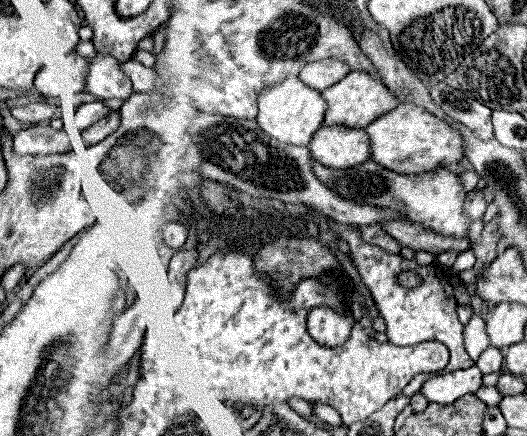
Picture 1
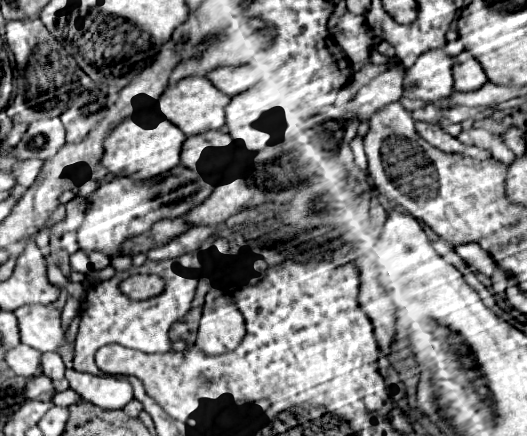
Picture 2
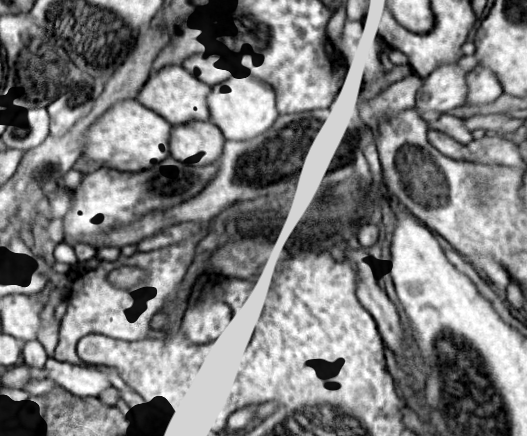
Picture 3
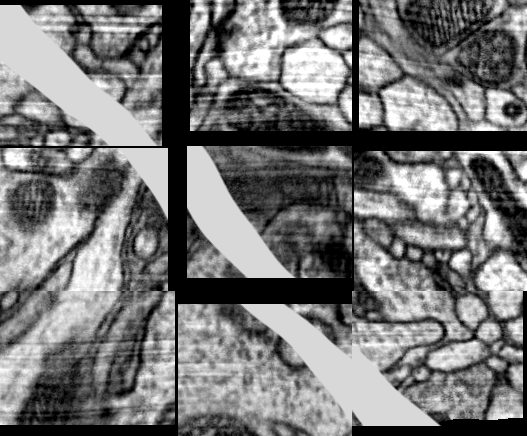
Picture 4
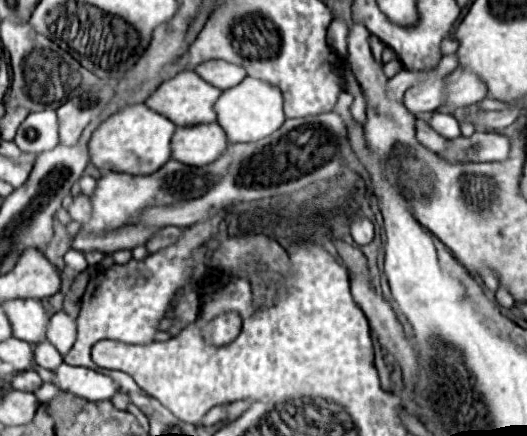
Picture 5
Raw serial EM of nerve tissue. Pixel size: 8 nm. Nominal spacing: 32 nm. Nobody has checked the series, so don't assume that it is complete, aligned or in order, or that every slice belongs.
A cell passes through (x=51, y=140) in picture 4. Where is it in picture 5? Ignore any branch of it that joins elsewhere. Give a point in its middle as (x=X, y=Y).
(x=446, y=125)

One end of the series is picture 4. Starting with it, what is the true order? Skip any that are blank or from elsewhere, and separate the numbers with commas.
4, 5, 1, 3, 2

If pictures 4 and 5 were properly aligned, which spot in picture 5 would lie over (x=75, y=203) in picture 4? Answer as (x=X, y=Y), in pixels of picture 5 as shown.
(x=435, y=193)

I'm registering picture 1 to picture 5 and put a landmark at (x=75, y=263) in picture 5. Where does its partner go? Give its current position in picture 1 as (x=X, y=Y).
(x=464, y=266)

